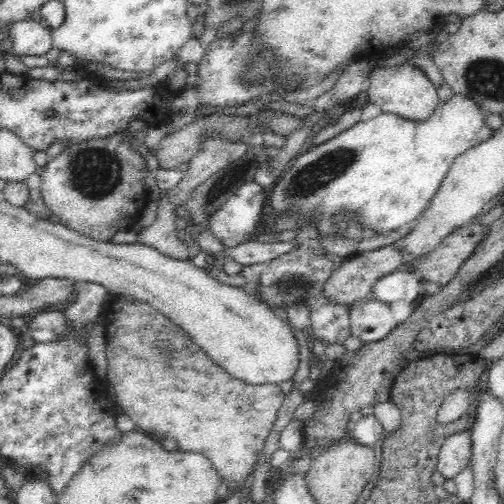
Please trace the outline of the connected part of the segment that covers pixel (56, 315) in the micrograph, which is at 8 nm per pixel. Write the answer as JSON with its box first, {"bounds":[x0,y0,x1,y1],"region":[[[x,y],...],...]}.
{"bounds":[22,310,68,343],"region":[[[41,310],[33,318],[26,319],[22,335],[32,338],[36,343],[46,343],[64,336],[68,329],[67,321],[61,312],[46,312]]]}

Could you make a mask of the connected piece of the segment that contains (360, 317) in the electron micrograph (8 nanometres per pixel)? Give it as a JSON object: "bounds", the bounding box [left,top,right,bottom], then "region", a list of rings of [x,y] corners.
{"bounds":[350,299,398,343],"region":[[[376,299],[367,302],[356,301],[350,310],[351,334],[365,343],[386,338],[398,325],[389,305]]]}

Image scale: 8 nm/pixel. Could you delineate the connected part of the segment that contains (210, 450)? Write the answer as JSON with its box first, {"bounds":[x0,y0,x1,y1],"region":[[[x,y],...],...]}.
{"bounds":[105,295,284,490],"region":[[[116,295],[109,299],[105,309],[105,331],[106,378],[114,390],[112,396],[119,410],[129,416],[137,430],[157,440],[171,438],[181,452],[194,452],[208,458],[230,490],[244,486],[248,474],[257,465],[264,440],[271,433],[278,409],[284,402],[284,392],[279,385],[254,385],[234,378],[218,366],[184,329],[147,302],[132,297]]]}

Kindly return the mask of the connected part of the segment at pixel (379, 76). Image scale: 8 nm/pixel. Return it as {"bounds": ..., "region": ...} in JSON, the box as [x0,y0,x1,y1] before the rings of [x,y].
{"bounds":[366,62,439,121],"region":[[[414,62],[385,68],[374,63],[368,75],[370,85],[366,95],[369,102],[378,104],[383,113],[392,113],[406,120],[423,121],[428,120],[439,105],[437,89]]]}

